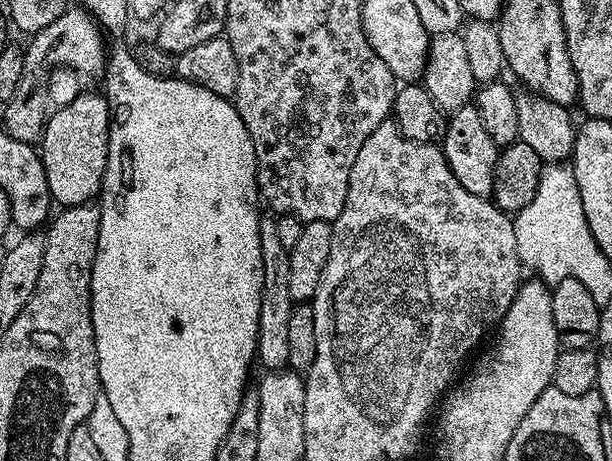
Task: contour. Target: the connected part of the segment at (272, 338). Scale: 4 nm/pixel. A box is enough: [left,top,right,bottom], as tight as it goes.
[257,217,296,371]

